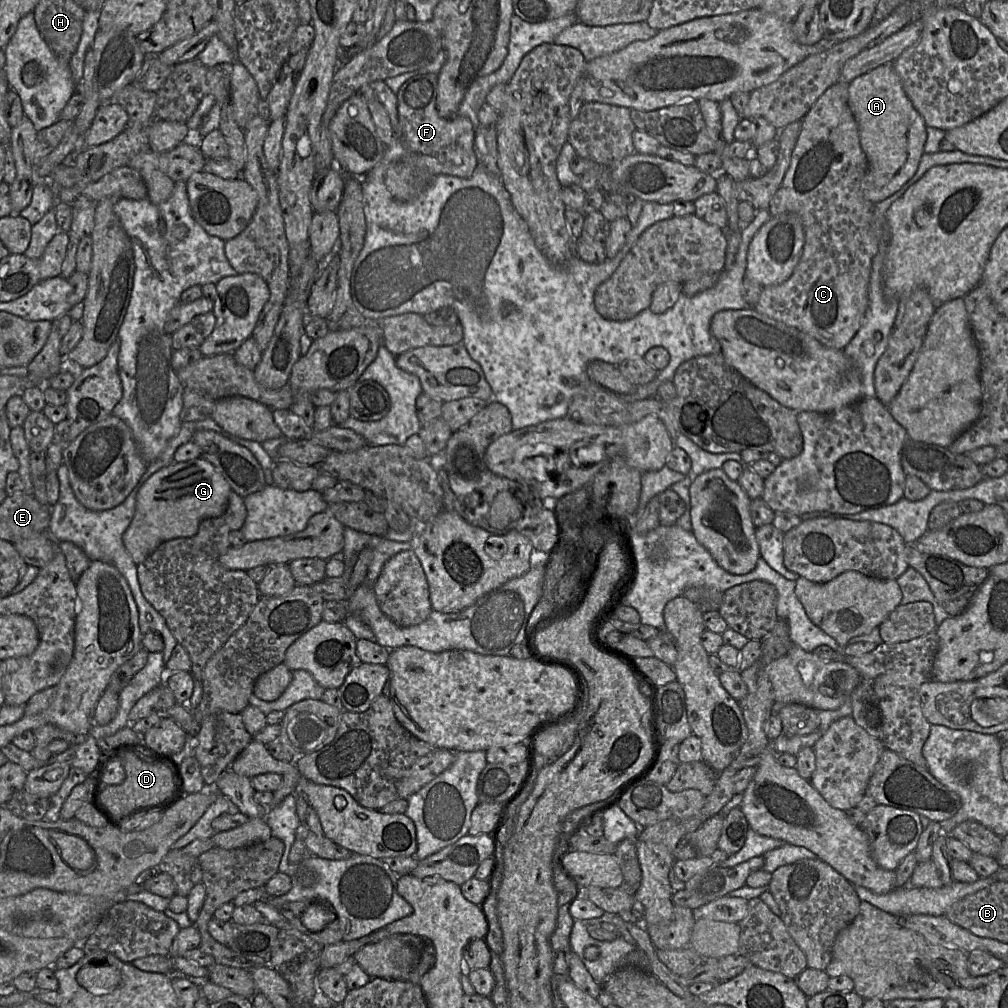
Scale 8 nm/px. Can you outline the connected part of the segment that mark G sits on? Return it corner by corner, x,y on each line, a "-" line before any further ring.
201,457
173,462
156,471
138,491
134,517
122,536
134,563
142,563
165,541
194,536
202,520
223,515
231,490
225,478

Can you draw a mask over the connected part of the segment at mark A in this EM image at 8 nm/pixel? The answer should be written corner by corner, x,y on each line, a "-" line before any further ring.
893,64
879,66
849,83
848,106
857,122
860,145
867,158
867,172
861,182
866,200
876,204
899,191
916,173
927,139
926,124
906,95

